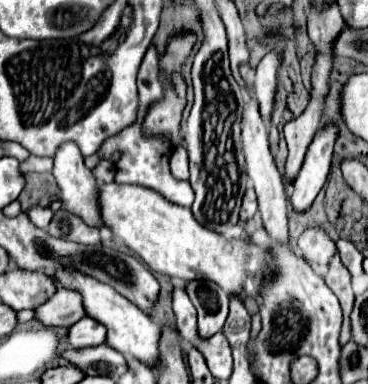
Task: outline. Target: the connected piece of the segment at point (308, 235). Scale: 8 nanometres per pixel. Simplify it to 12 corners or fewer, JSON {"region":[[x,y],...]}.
{"region":[[308,226],[298,246],[310,262],[326,266],[336,244],[320,226]]}

